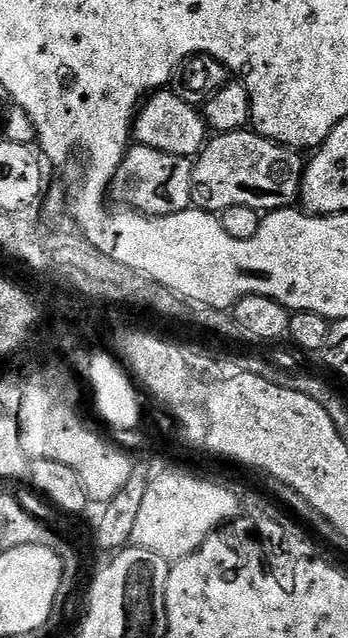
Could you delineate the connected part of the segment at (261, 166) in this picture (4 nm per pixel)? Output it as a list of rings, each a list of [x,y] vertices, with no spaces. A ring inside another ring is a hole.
[[[255,131],[217,133],[193,160],[192,205],[201,213],[213,215],[223,215],[230,207],[287,210],[287,205],[295,206],[300,200],[305,164],[297,150],[275,145]]]

